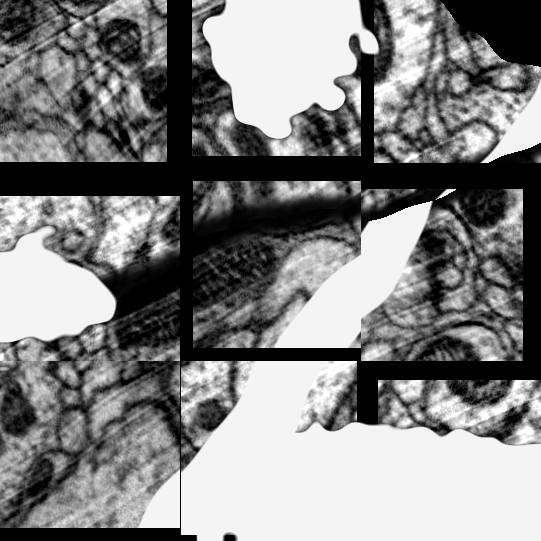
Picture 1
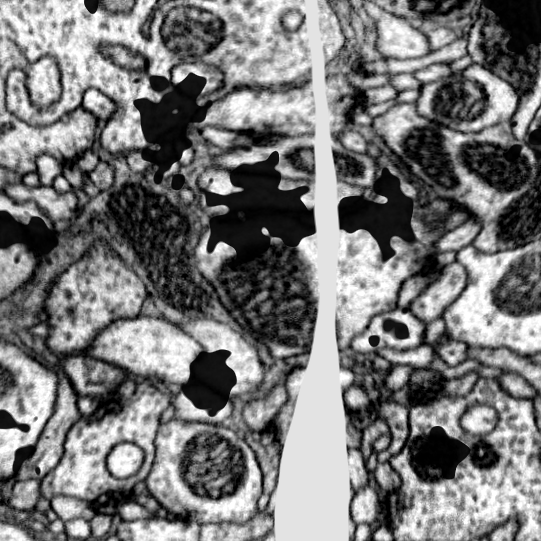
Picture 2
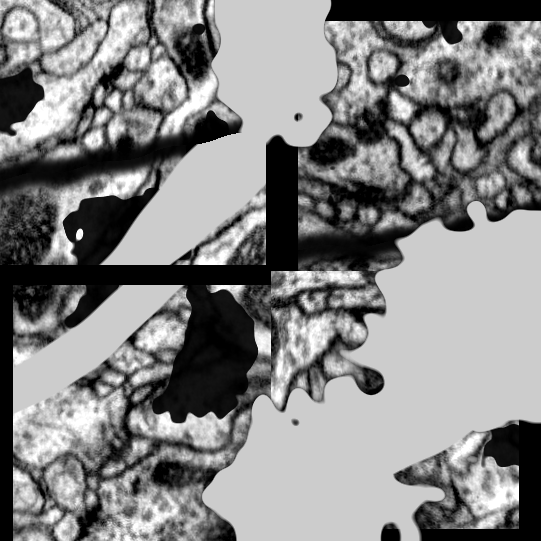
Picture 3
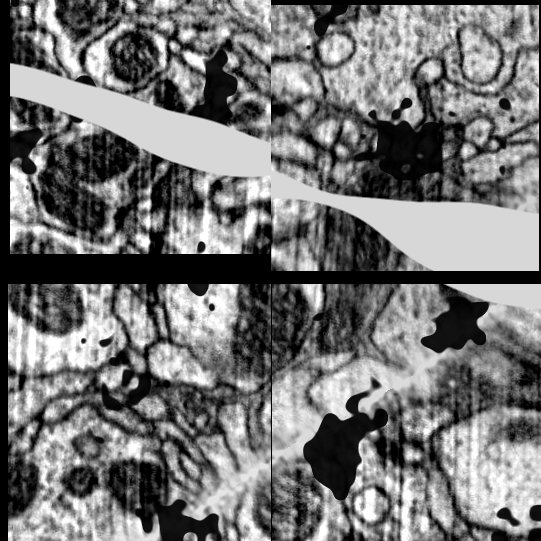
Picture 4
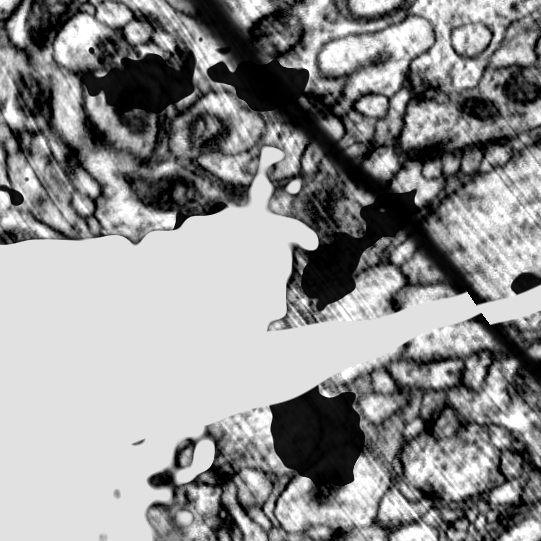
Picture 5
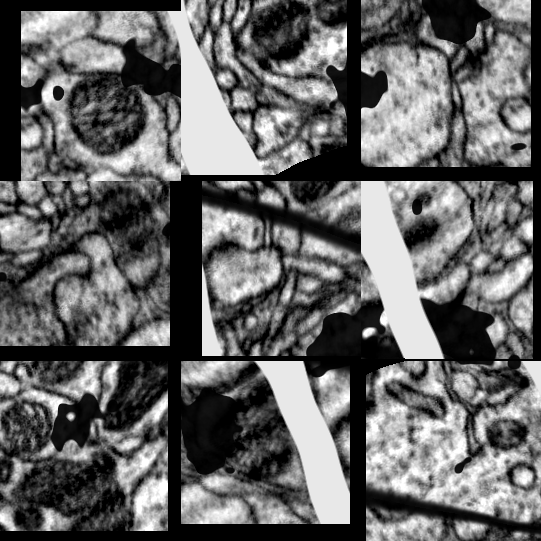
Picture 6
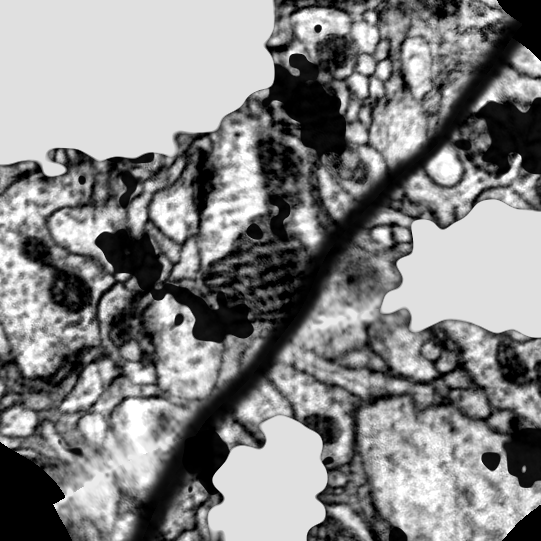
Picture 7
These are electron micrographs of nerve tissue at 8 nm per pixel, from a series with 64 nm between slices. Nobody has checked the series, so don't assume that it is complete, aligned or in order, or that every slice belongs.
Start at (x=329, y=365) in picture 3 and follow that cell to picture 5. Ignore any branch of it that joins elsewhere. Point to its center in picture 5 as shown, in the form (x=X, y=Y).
(x=447, y=423)

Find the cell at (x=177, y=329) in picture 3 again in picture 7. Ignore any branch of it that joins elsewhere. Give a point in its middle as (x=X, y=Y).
(x=173, y=213)

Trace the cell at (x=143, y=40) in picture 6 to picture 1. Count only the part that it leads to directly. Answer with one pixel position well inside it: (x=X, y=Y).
(x=324, y=268)

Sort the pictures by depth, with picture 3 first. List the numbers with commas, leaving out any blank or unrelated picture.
3, 5, 7, 1, 2, 4, 6

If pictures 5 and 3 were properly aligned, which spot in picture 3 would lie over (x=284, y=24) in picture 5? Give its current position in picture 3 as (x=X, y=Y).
(x=491, y=27)

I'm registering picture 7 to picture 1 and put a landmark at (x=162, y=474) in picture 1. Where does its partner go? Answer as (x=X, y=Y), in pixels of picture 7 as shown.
(x=401, y=473)

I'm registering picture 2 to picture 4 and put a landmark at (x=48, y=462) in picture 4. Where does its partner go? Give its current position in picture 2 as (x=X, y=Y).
(x=519, y=437)

